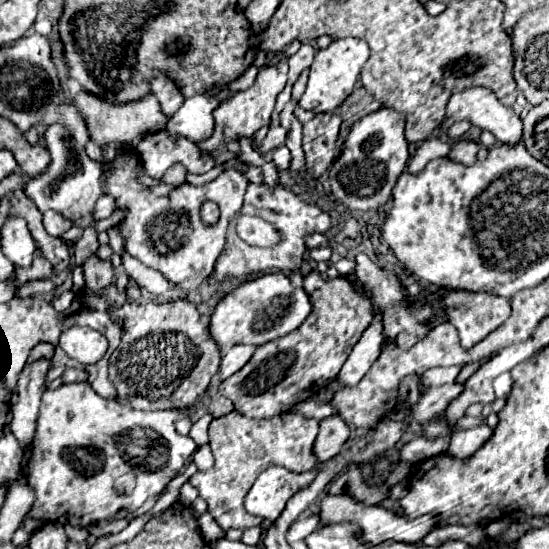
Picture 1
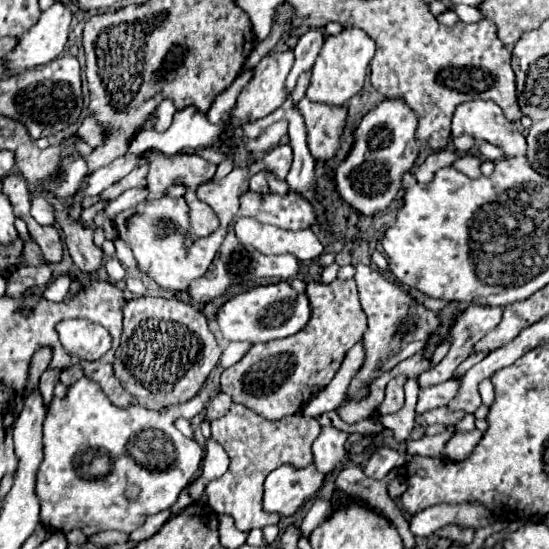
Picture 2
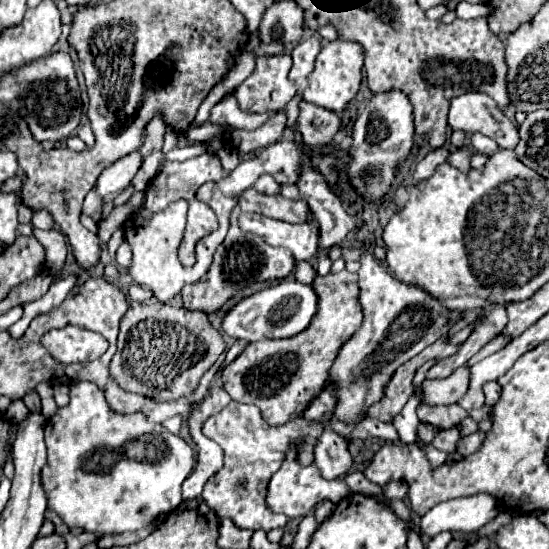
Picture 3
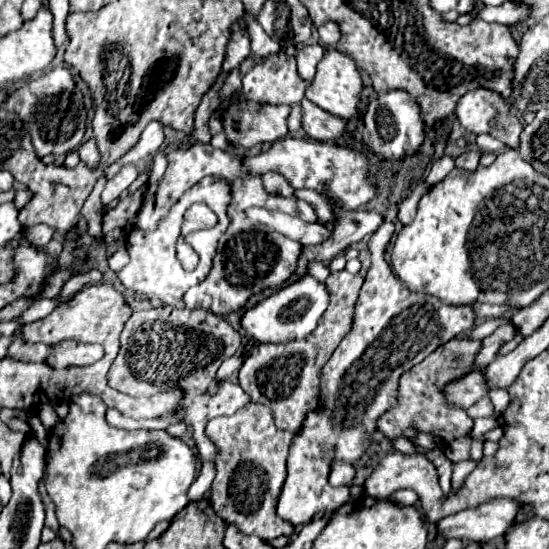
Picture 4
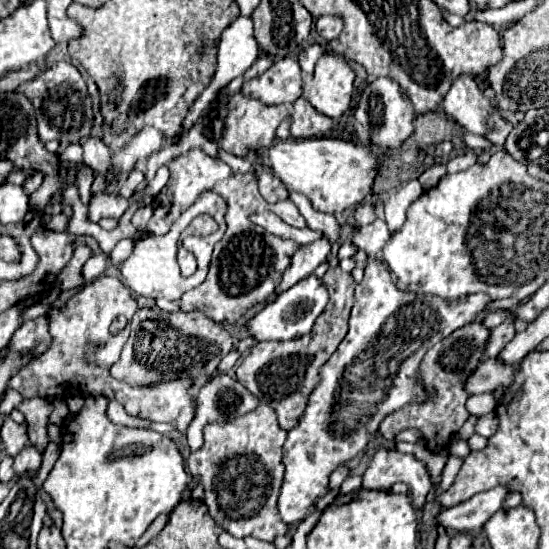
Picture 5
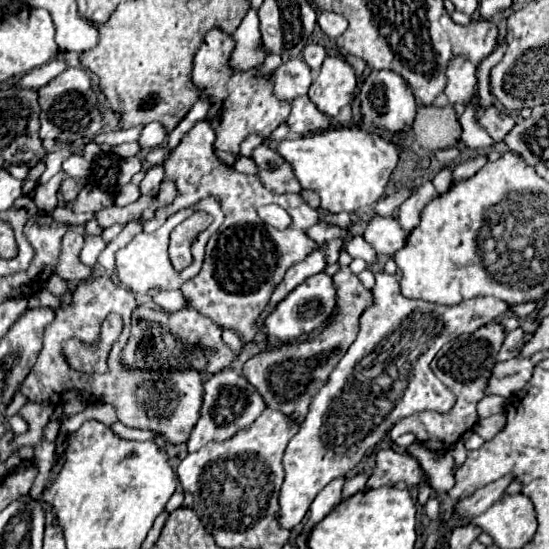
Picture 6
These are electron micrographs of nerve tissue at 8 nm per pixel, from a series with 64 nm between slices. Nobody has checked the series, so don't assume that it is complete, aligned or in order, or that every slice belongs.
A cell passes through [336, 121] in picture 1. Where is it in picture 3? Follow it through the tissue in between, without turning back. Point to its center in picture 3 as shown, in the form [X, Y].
[317, 125]

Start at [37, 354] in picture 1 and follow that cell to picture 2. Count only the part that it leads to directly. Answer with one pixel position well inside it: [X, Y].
[40, 363]

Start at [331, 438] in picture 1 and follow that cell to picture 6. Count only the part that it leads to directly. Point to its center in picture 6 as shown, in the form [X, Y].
[330, 497]

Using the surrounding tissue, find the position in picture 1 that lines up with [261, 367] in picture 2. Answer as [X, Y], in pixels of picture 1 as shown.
[264, 366]

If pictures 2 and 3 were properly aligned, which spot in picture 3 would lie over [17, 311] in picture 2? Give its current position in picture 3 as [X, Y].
[9, 319]

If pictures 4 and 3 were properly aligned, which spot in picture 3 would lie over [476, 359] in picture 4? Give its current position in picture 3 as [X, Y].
[472, 351]

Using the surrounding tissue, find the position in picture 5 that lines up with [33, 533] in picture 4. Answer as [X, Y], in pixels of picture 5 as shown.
[33, 523]

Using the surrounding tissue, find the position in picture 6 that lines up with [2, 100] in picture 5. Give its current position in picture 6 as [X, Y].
[2, 102]

